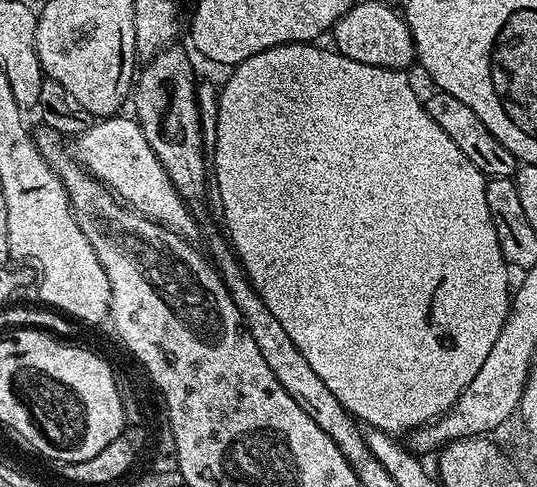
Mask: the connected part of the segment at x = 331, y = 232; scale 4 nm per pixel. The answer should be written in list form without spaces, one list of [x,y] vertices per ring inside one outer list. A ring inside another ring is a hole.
[[[310,42],[286,43],[280,47],[270,47],[249,57],[232,70],[235,72],[228,77],[227,84],[224,87],[222,85],[218,92],[219,113],[216,117],[216,141],[213,148],[213,154],[215,154],[215,159],[213,155],[213,186],[220,191],[221,213],[223,213],[224,221],[227,222],[226,238],[234,248],[244,271],[247,272],[247,278],[255,287],[261,301],[265,301],[265,305],[269,305],[269,313],[273,313],[273,317],[277,317],[277,321],[281,321],[285,333],[289,333],[290,339],[293,340],[293,345],[297,345],[297,349],[301,349],[301,357],[305,357],[305,361],[309,361],[313,373],[317,373],[317,377],[321,377],[321,381],[325,381],[325,385],[329,385],[329,393],[333,393],[333,397],[337,397],[337,401],[341,401],[344,409],[354,415],[356,420],[362,424],[368,427],[379,427],[390,433],[398,433],[397,431],[407,433],[416,427],[438,419],[455,404],[457,397],[461,397],[461,393],[469,385],[469,381],[473,381],[473,377],[477,377],[477,369],[481,369],[485,357],[489,357],[489,352],[493,349],[493,341],[497,341],[507,320],[509,310],[507,271],[509,272],[509,265],[501,253],[501,245],[497,241],[497,229],[493,229],[493,217],[489,217],[489,205],[485,202],[488,176],[482,175],[477,169],[477,165],[473,165],[473,161],[469,161],[469,157],[465,157],[465,153],[461,153],[461,149],[453,141],[453,137],[445,134],[441,125],[437,125],[437,121],[433,121],[433,117],[429,117],[421,95],[419,99],[418,93],[411,88],[411,83],[407,80],[408,72],[406,70],[394,71],[377,65],[361,65],[361,61],[353,61],[334,49],[326,51],[323,47],[315,46],[319,45]]]

